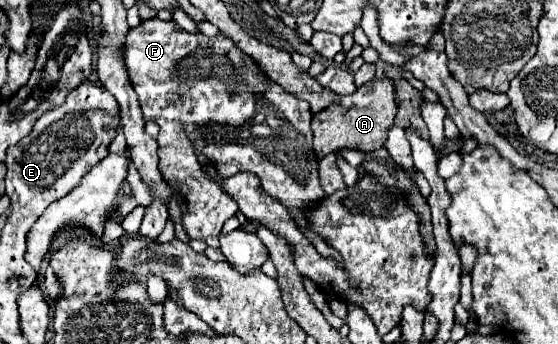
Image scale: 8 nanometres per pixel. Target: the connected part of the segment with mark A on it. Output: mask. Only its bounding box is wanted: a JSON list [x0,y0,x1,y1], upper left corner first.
[311,79,399,161]

